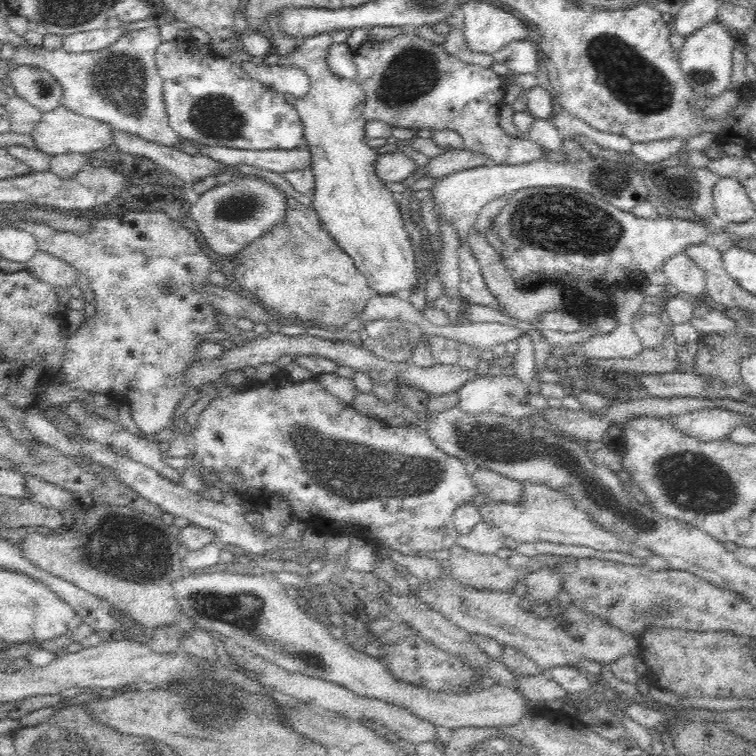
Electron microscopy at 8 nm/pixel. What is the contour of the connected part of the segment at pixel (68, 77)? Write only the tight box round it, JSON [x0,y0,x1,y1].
[16,25,180,148]

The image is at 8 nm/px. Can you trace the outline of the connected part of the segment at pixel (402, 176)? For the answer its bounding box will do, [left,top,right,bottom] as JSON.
[375,151,416,184]

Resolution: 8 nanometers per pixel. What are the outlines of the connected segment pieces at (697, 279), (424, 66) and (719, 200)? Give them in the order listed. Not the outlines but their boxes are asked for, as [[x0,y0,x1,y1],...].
[[662,252,708,301],[354,31,543,166],[713,177,755,223]]

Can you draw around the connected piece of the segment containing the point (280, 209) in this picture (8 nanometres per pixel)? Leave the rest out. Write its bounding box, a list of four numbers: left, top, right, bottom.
[190,176,287,254]

